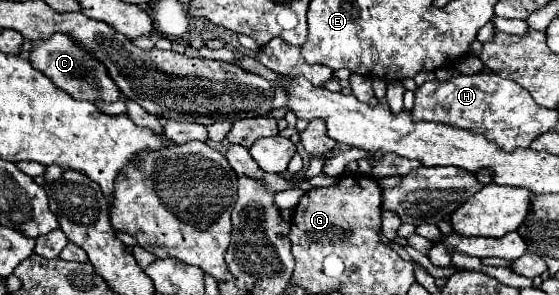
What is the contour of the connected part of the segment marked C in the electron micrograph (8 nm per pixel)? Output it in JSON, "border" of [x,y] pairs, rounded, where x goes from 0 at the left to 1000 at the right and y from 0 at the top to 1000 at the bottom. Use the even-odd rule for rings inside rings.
{"border":[[[102,115],[102,122],[91,122],[88,136],[66,136],[52,210],[59,231],[77,244],[102,298],[113,298],[134,339],[166,346],[170,332],[181,332],[188,346],[206,346],[216,325],[213,298],[206,298],[206,278],[191,258],[191,237],[184,231],[184,217],[177,217],[177,203],[170,203],[156,169],[141,163],[123,122]]]}

